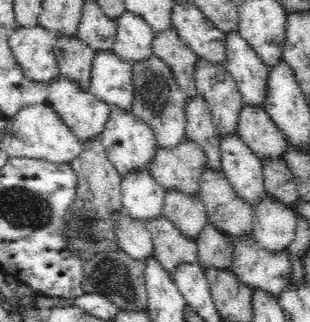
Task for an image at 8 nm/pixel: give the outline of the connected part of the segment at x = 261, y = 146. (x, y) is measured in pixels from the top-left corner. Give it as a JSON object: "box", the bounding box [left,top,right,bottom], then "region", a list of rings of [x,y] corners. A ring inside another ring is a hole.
{"box":[237,104,288,164],"region":[[[243,104],[237,122],[237,135],[257,155],[259,161],[264,164],[265,161],[283,158],[288,149],[287,140],[264,107]]]}

